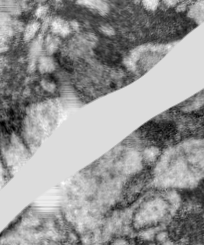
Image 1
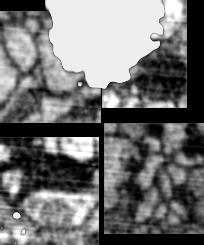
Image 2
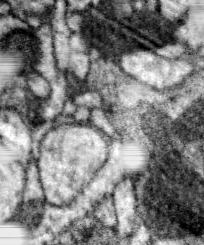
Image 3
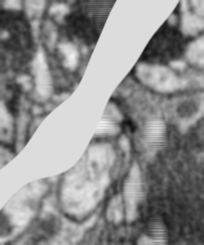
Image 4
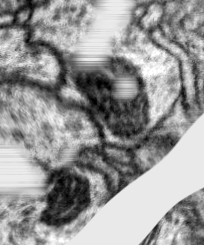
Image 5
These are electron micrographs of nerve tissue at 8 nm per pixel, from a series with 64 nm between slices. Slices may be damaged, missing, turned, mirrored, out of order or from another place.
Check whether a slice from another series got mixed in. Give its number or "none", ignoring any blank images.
5

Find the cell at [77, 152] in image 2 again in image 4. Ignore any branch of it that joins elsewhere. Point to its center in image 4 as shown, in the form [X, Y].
[197, 13]

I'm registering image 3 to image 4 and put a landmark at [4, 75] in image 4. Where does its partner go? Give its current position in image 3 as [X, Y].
[24, 89]

